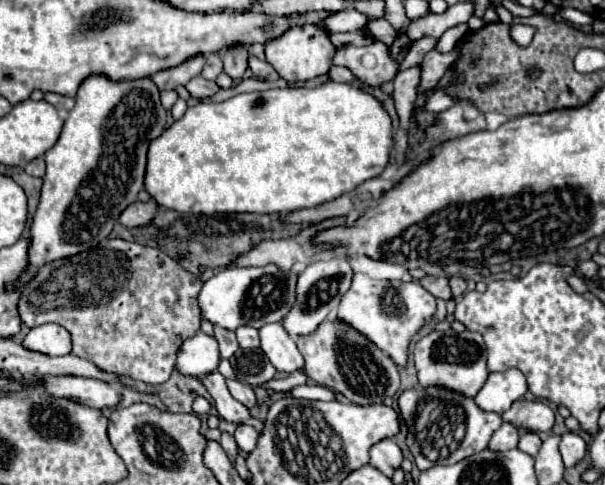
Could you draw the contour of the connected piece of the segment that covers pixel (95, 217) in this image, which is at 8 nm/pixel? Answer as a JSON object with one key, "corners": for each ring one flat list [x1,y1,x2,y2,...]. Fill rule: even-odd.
{"corners":[[89,76,79,86,75,106,69,112,59,140,45,152,47,172,43,176,41,198,29,228,31,250,27,250,27,278,35,278,37,270,47,262,75,256,83,250,95,248,113,230,119,214,137,200,143,188,145,156,149,140,165,130,167,112,159,102,159,88,151,78,131,82,111,82,105,76]]}

